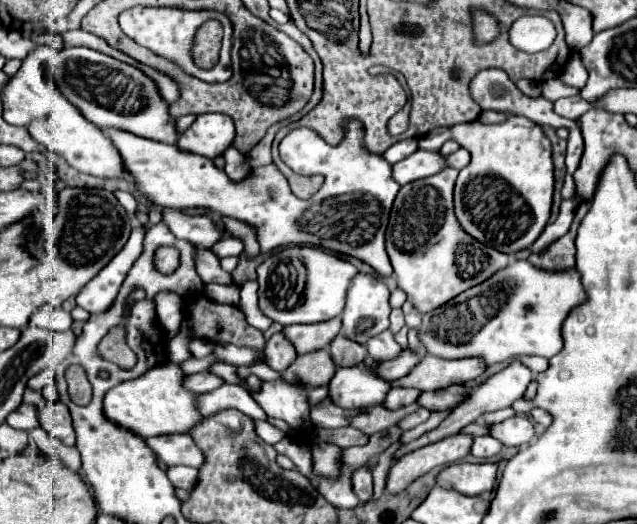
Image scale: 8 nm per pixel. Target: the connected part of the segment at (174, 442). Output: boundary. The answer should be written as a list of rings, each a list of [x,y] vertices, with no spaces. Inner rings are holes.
[[[188,433],[148,437],[146,443],[156,453],[156,457],[162,459],[166,465],[188,465],[198,469],[204,461],[204,455],[194,445]]]

